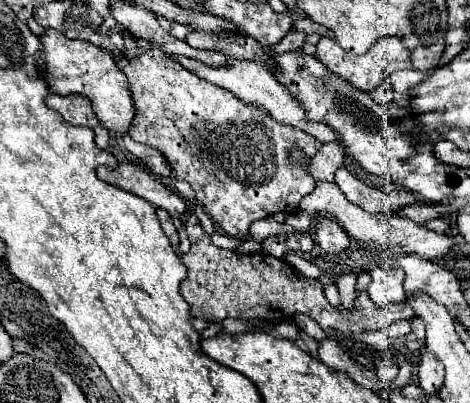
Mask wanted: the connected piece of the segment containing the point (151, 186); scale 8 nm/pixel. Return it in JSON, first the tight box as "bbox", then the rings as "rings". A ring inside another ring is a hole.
{"bbox":[96,162,186,218],"rings":[[[138,162],[118,164],[118,168],[114,168],[114,170],[98,168],[96,174],[98,174],[100,180],[104,180],[108,184],[114,184],[116,188],[122,188],[130,194],[140,196],[156,208],[166,210],[172,218],[180,218],[186,212],[184,200],[180,196],[176,196],[174,192],[170,192],[160,182],[160,178],[156,178],[154,174],[144,170],[144,166],[140,166]]]}

